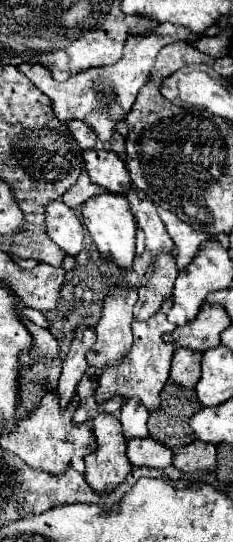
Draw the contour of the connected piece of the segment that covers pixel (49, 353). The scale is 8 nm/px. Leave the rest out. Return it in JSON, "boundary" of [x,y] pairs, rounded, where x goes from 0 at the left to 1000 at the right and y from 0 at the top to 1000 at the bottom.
{"boundary":[[[86,581],[86,585],[94,585],[103,603],[120,607],[120,614],[137,618],[146,637],[137,637],[129,648],[86,651],[86,655],[77,655],[77,666],[86,666],[94,673],[129,673],[129,670],[155,666],[163,659],[249,659],[249,633],[240,633],[240,625],[215,618],[215,611],[189,607],[189,603],[146,600],[146,596],[120,592],[103,581]]]}

